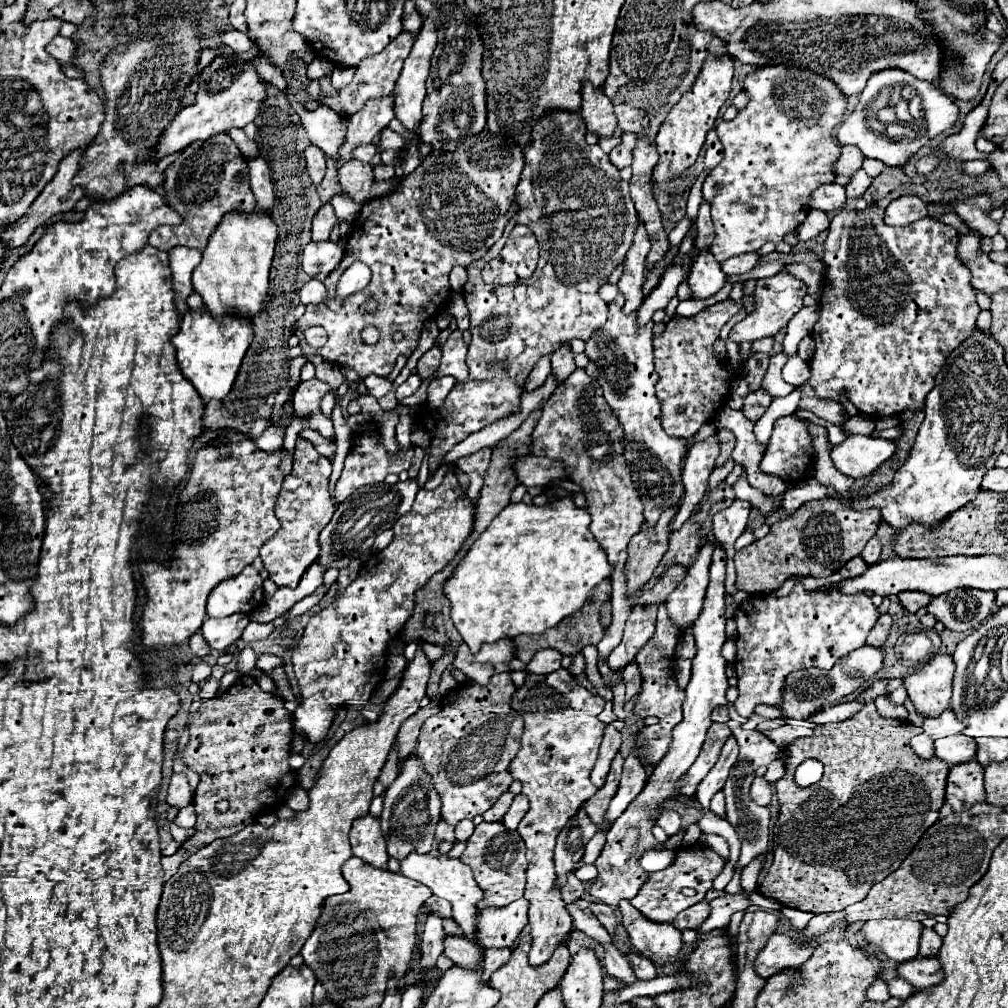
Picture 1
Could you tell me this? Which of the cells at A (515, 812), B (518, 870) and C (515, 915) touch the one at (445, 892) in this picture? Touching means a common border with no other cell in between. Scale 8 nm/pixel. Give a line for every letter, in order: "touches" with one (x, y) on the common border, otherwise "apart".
A: apart
B: touches (474, 880)
C: touches (476, 924)

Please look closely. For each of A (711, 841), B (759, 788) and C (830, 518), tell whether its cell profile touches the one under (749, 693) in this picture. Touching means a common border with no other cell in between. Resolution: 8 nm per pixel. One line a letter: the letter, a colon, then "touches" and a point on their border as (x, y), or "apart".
A: apart
B: apart
C: touches (759, 592)

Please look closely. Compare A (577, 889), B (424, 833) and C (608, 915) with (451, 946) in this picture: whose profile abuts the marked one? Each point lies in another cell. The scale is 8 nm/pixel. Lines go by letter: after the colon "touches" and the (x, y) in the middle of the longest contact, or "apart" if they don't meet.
A: apart
B: apart
C: apart

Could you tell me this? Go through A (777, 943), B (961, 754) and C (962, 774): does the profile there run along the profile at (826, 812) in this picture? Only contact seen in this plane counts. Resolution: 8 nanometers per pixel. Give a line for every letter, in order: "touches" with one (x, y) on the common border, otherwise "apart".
A: apart
B: touches (943, 760)
C: touches (945, 783)

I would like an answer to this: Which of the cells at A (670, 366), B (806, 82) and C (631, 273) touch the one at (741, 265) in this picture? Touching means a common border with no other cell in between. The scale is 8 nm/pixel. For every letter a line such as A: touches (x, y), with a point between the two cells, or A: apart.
A: apart
B: touches (737, 255)
C: apart

